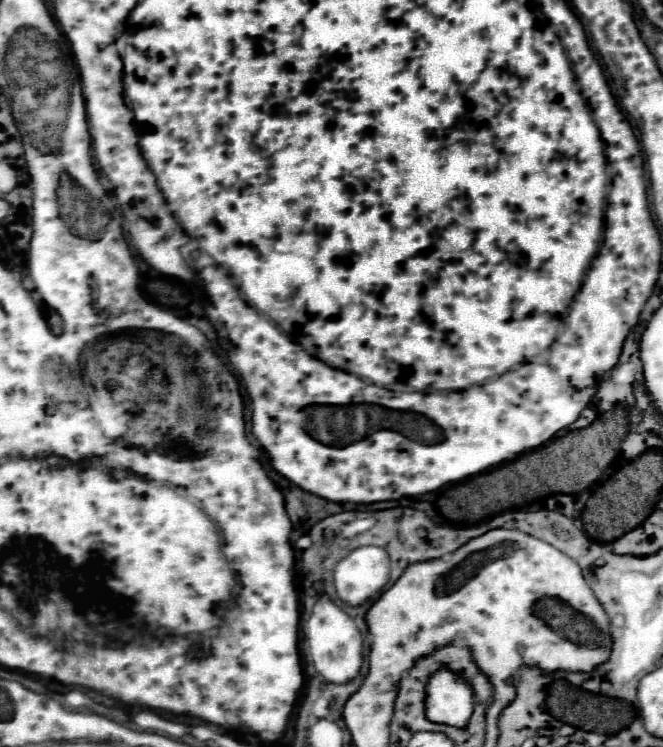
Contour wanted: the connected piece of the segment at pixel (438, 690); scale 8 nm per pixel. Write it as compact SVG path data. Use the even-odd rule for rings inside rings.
M439 668L427 684L427 718L463 728L473 712L473 690L457 674Z

